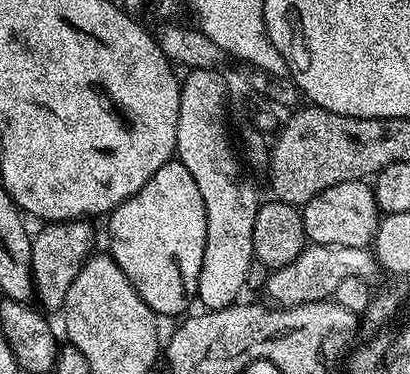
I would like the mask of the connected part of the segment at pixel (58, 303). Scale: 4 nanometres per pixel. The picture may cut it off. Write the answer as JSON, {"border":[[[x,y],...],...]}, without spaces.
{"border":[[[51,221],[45,223],[38,234],[35,233],[31,246],[31,272],[35,299],[45,311],[63,309],[66,290],[70,288],[79,270],[93,251],[94,230],[89,221]]]}

